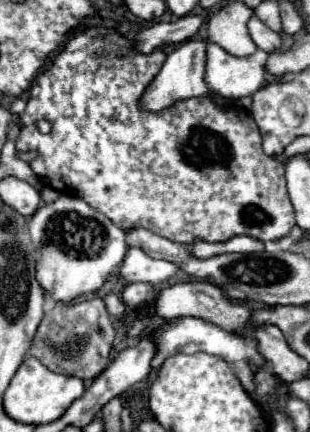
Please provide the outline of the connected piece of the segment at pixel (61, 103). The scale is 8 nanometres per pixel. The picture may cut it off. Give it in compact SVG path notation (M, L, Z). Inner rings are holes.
M84 27L84 29L78 29L70 35L66 47L58 53L58 57L54 59L52 67L46 69L44 73L40 73L32 87L30 87L30 99L28 99L28 105L24 109L24 113L20 115L20 135L16 139L16 149L18 151L36 151L38 157L30 163L32 171L40 177L40 181L44 185L48 185L50 189L54 191L60 191L60 193L70 193L70 195L78 195L82 197L90 207L94 207L96 211L104 213L112 223L116 223L118 227L122 229L130 229L130 227L144 227L156 235L162 235L170 241L176 241L176 243L192 243L194 239L204 239L204 241L226 241L230 239L232 235L252 235L256 239L262 239L262 241L274 241L274 239L280 239L284 237L294 225L294 209L292 209L292 203L288 199L288 191L286 191L286 179L284 179L284 165L280 161L276 161L274 157L266 155L264 149L262 149L262 135L258 131L258 125L254 123L252 115L240 107L220 107L216 105L210 97L198 97L198 99L184 99L184 101L178 101L174 103L172 107L168 107L166 111L146 111L146 109L140 109L140 97L144 95L146 87L152 83L152 79L158 75L162 63L166 59L166 53L164 49L156 49L154 53L150 55L144 55L144 53L136 53L134 51L134 43L120 35L118 31L114 29L108 29L108 27ZM40 119L46 119L50 125L52 125L52 131L46 135L46 133L40 133L38 127L36 127L36 121Z

